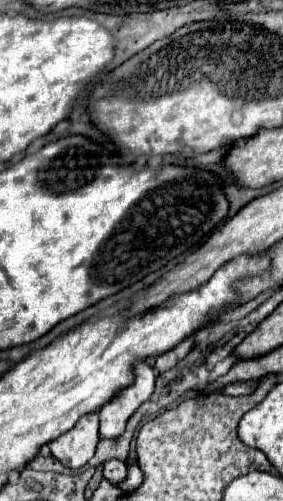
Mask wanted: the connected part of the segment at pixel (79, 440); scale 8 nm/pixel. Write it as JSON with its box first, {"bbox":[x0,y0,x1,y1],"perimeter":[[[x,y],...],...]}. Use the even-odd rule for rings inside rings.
{"bbox":[48,411,98,469],"perimeter":[[[98,411],[84,415],[70,431],[50,441],[48,447],[62,465],[70,469],[84,467],[98,445]]]}

